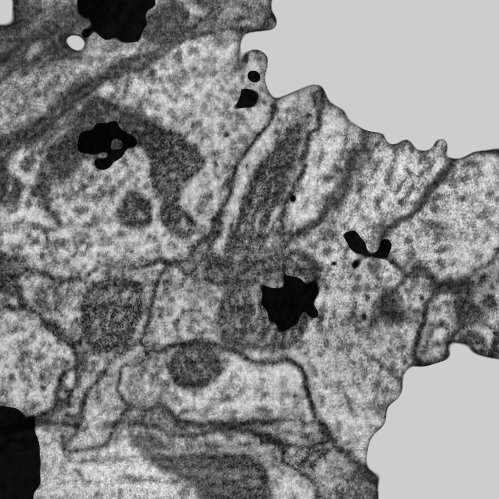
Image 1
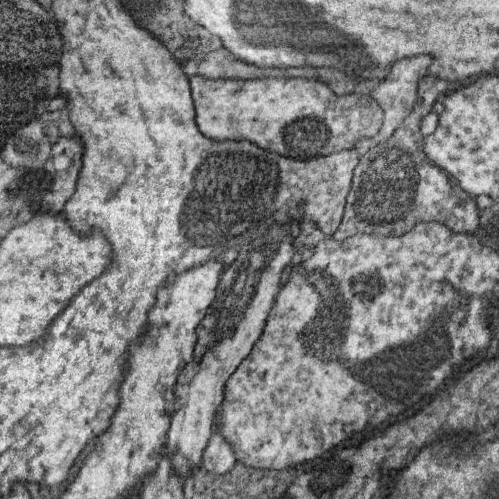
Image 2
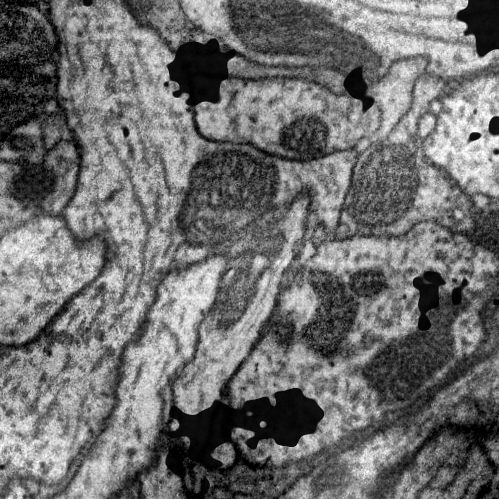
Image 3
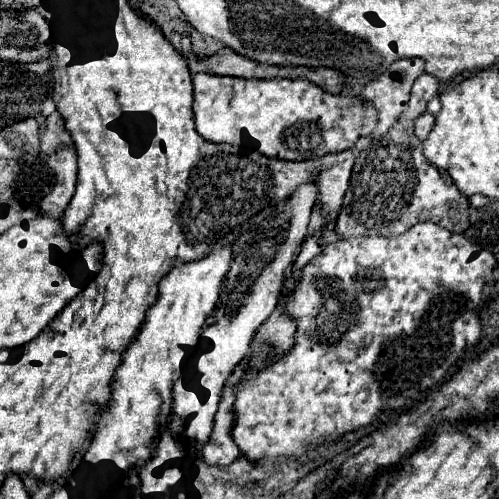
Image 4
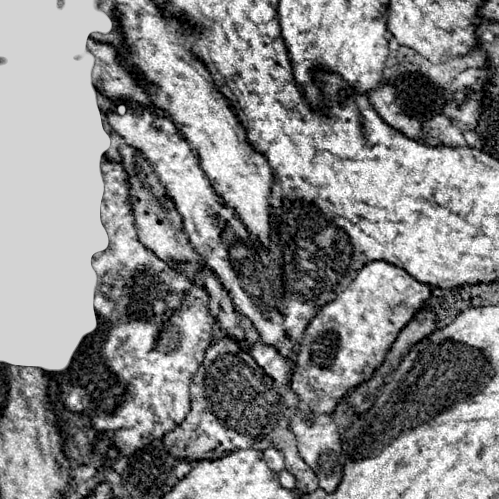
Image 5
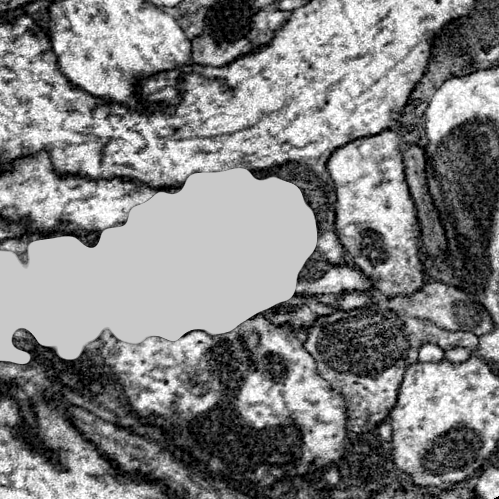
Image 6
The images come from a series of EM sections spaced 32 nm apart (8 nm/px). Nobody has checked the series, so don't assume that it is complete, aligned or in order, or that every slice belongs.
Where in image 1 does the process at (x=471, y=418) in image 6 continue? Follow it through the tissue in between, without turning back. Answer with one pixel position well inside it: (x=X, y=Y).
(x=7, y=358)

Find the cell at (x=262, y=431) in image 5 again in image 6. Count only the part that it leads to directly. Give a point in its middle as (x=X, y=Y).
(x=363, y=353)

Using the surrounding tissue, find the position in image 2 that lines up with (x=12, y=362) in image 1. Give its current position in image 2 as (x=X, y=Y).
(x=489, y=141)

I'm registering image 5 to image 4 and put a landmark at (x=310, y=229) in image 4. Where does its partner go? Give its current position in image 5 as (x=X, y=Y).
(x=238, y=312)

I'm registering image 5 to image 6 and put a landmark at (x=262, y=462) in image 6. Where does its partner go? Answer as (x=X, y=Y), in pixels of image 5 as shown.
(x=86, y=387)

